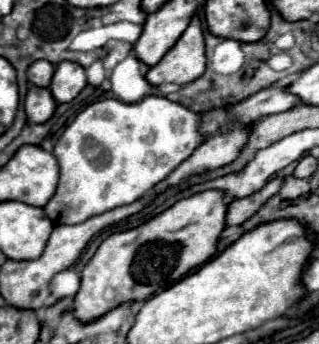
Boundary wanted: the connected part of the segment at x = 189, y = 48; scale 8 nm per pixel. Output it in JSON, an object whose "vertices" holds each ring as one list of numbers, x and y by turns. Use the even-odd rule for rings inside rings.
{"vertices":[[194,17,188,29,182,33,178,43,146,73,150,85,162,83,190,83,204,73,204,37,200,29,200,19]]}

